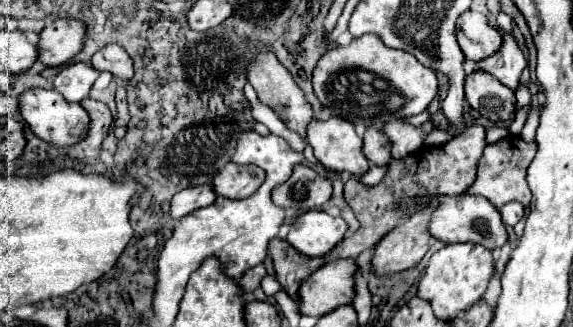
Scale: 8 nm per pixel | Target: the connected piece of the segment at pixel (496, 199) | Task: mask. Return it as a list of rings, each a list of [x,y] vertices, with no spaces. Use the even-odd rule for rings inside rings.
[[[507,136],[495,144],[489,144],[487,150],[483,152],[481,162],[479,162],[477,182],[471,184],[471,190],[467,190],[467,194],[485,196],[497,208],[503,206],[503,202],[511,202],[511,200],[529,204],[531,192],[529,192],[525,174],[527,174],[527,168],[531,164],[531,160],[535,158],[535,154],[537,154],[537,146],[521,140],[519,136]]]

